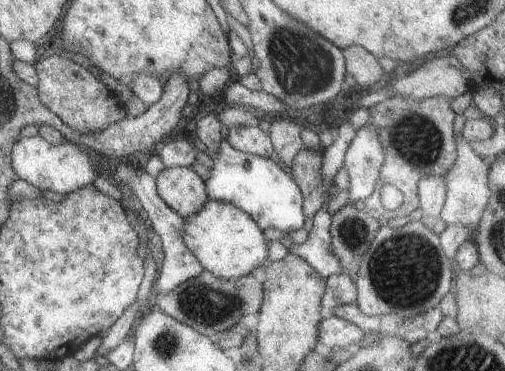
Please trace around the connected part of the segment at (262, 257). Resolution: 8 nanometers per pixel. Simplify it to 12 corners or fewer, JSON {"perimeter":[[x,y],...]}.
{"perimeter":[[209,199],[182,238],[203,269],[236,280],[269,258],[246,212]]}

